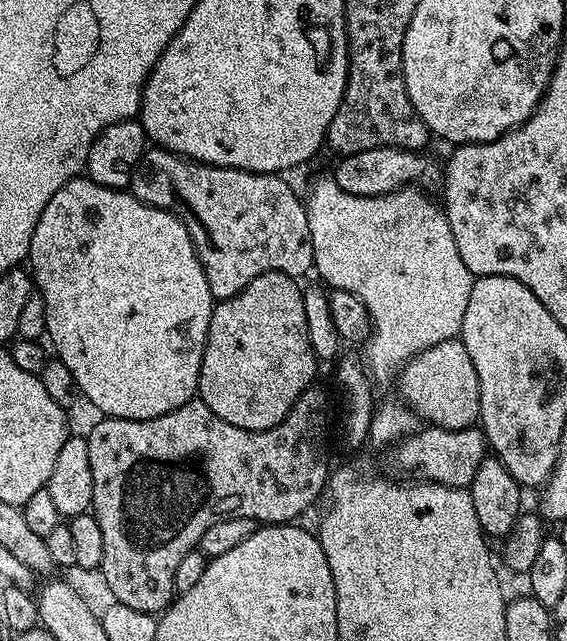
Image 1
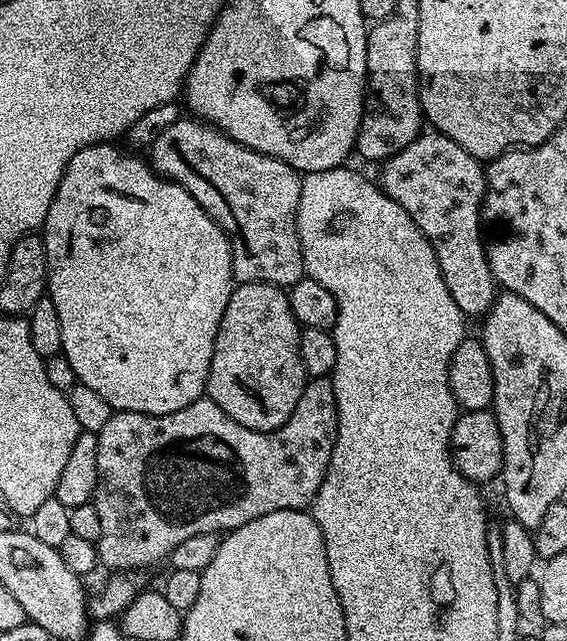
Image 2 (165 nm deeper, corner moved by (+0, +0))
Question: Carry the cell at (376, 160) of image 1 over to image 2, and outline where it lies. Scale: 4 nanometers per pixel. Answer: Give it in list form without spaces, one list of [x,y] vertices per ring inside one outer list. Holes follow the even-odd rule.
[[[435,130],[417,136],[406,150],[383,161],[384,173],[378,183],[384,193],[422,230],[438,258],[446,290],[458,302],[465,317],[483,317],[492,309],[498,295],[496,279],[492,277],[486,236],[482,231],[482,209],[486,191],[486,168],[458,142]]]

